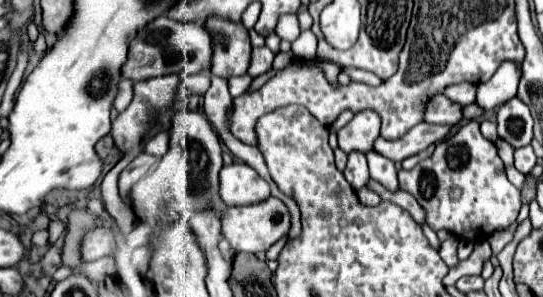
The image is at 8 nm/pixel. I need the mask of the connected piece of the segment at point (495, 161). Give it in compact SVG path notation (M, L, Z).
M467 120L465 124L461 124L455 134L437 142L433 156L425 158L415 168L399 170L399 186L401 186L401 190L413 194L415 200L425 208L427 224L435 232L447 230L447 232L453 232L455 236L467 238L467 240L489 238L495 230L511 226L521 208L519 190L507 180L503 162L497 154L495 144L489 142L487 138L483 138L483 134L479 132L479 120Z

